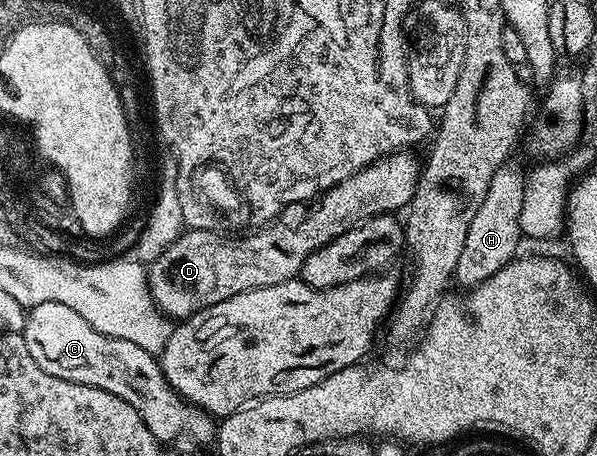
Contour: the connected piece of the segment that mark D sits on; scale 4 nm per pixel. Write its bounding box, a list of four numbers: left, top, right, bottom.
[148,150,420,318]

